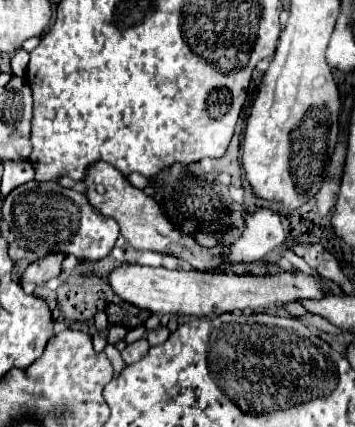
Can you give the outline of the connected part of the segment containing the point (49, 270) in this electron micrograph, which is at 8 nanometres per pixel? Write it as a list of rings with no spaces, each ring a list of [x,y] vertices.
[[[48,255],[48,257],[42,257],[42,259],[34,261],[34,263],[30,263],[30,267],[22,275],[22,283],[44,285],[52,277],[58,277],[60,271],[62,271],[64,257],[66,255]]]

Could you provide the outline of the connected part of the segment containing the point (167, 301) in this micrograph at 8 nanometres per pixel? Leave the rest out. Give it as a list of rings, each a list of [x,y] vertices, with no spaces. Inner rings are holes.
[[[120,265],[112,269],[106,277],[112,291],[122,299],[140,309],[168,313],[168,315],[194,315],[194,317],[214,317],[226,311],[242,309],[280,309],[288,301],[296,299],[320,299],[326,293],[322,279],[296,273],[280,273],[268,277],[252,275],[224,275],[224,273],[200,273],[190,271],[170,271],[164,267],[144,267],[144,265]]]

